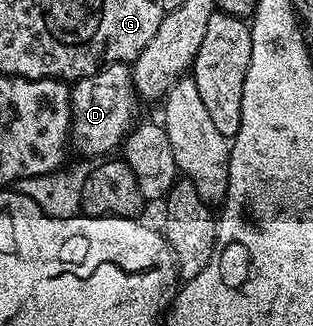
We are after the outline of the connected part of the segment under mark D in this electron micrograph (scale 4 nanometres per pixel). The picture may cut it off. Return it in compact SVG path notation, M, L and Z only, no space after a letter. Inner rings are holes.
M114 62L105 66L93 76L78 79L70 87L71 133L69 142L83 154L107 156L123 145L135 118L135 81L131 79L132 67L126 62ZM110 150L115 150L111 151ZM108 153L108 154L107 154Z

